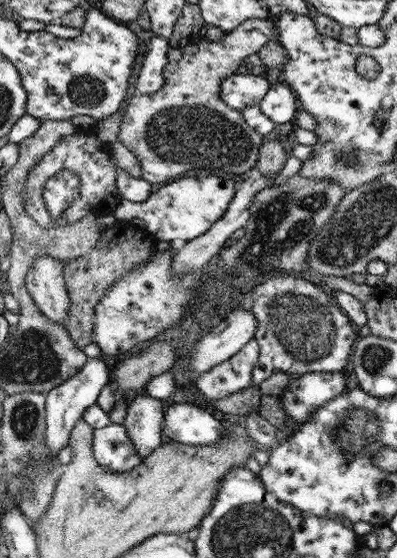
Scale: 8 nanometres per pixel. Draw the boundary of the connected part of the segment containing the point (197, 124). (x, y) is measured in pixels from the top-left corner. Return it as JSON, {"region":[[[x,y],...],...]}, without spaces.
{"region":[[[265,18],[250,19],[219,41],[209,41],[201,31],[181,49],[179,61],[169,62],[164,67],[164,85],[155,93],[133,95],[125,106],[120,125],[119,140],[133,152],[142,169],[142,177],[150,184],[165,185],[181,178],[197,176],[253,175],[260,147],[266,137],[247,126],[240,110],[229,107],[220,96],[221,82],[230,75],[238,73],[238,67],[245,57],[257,54],[271,39],[276,37],[275,23]]]}

